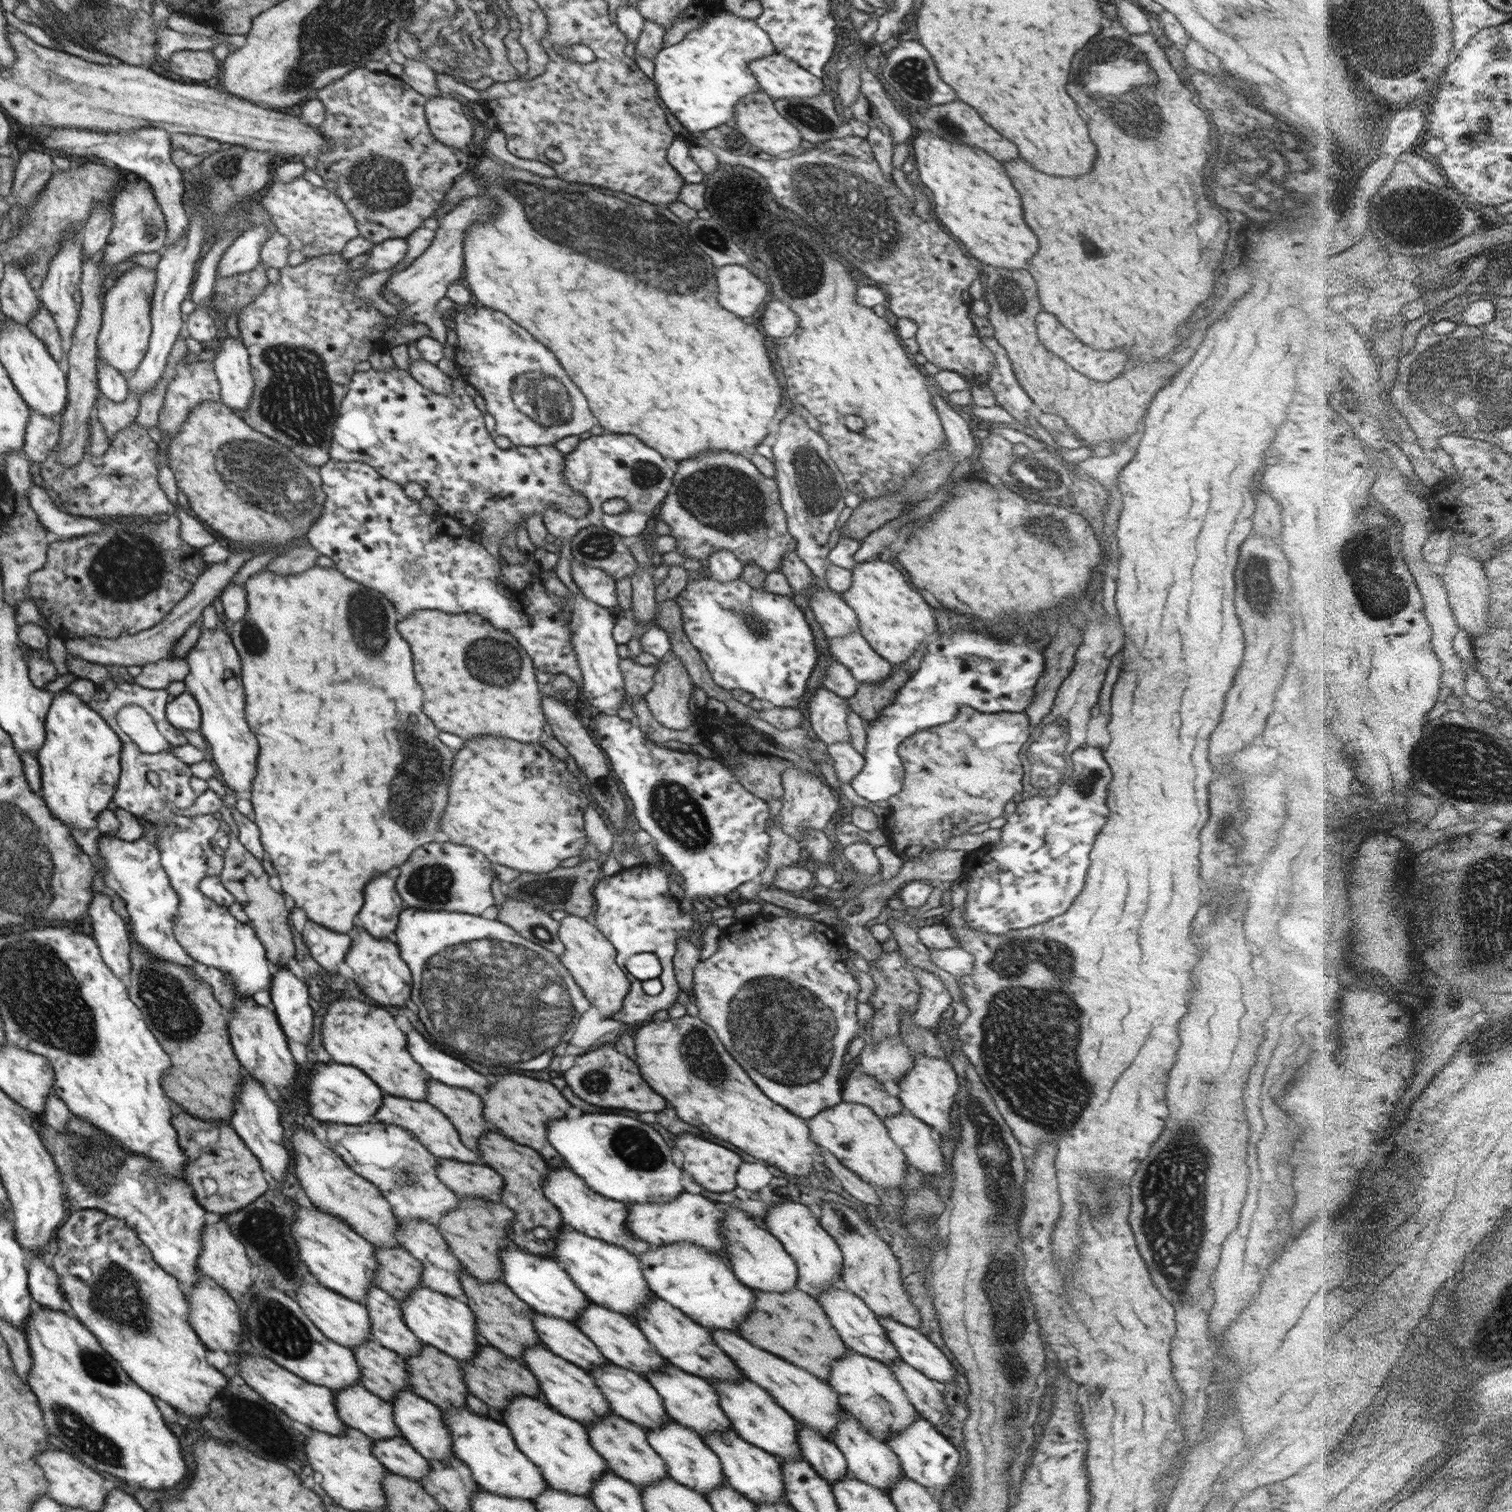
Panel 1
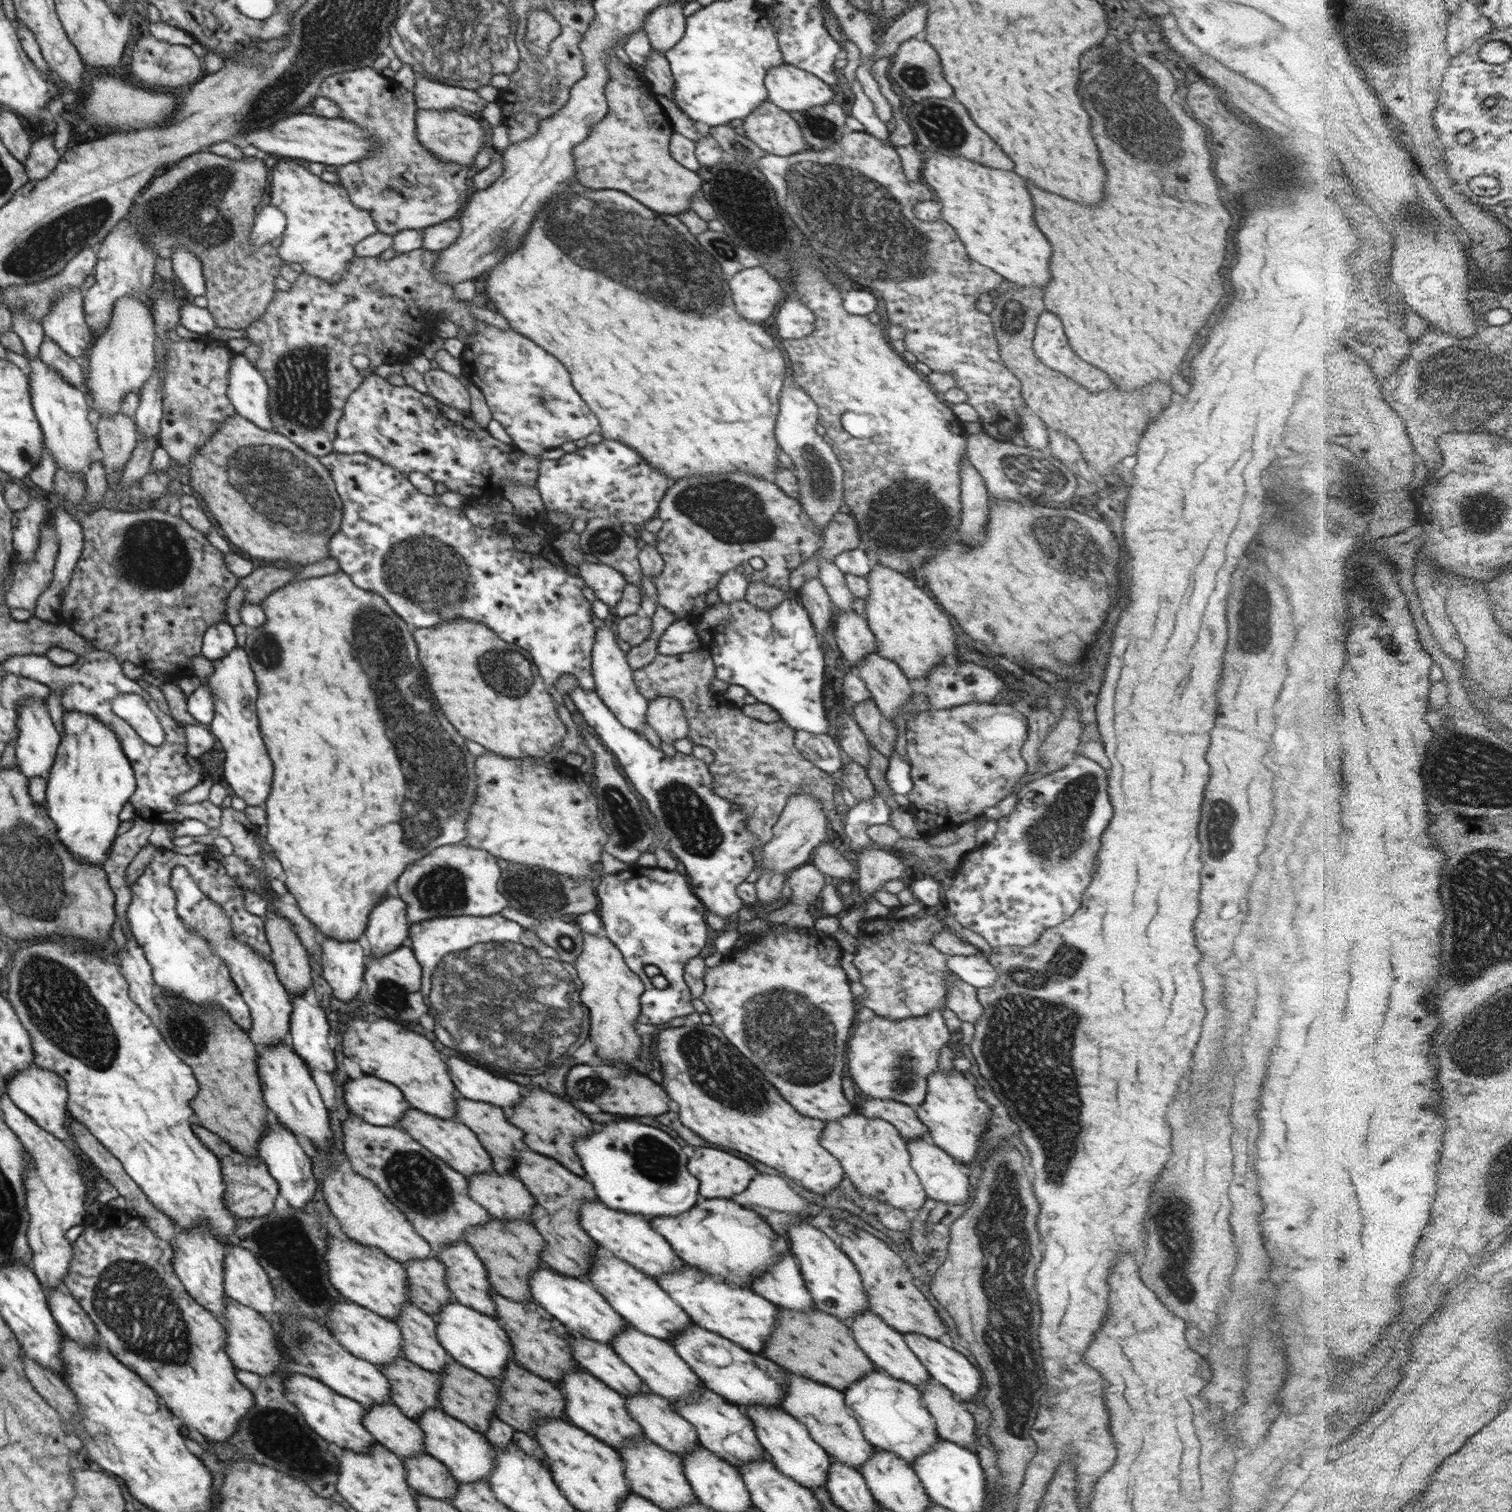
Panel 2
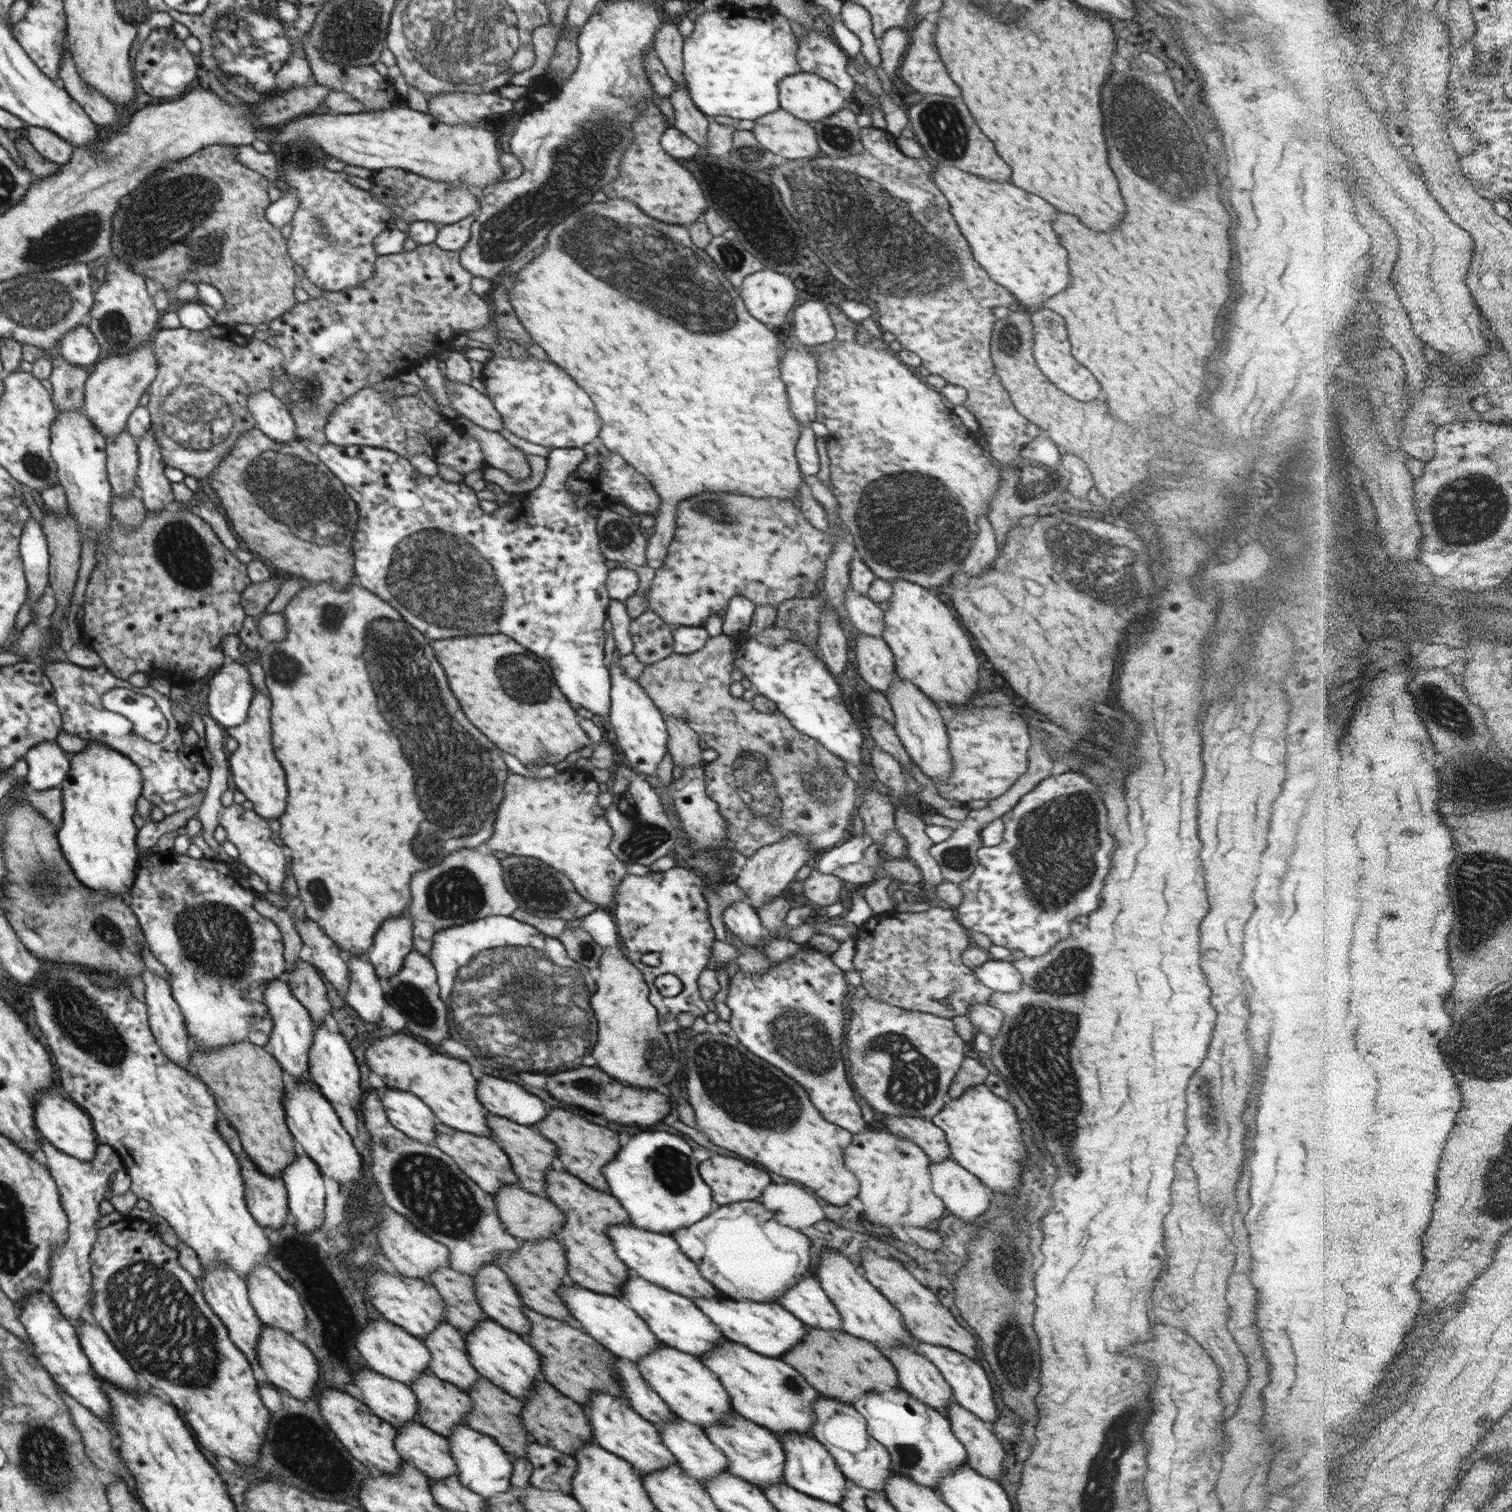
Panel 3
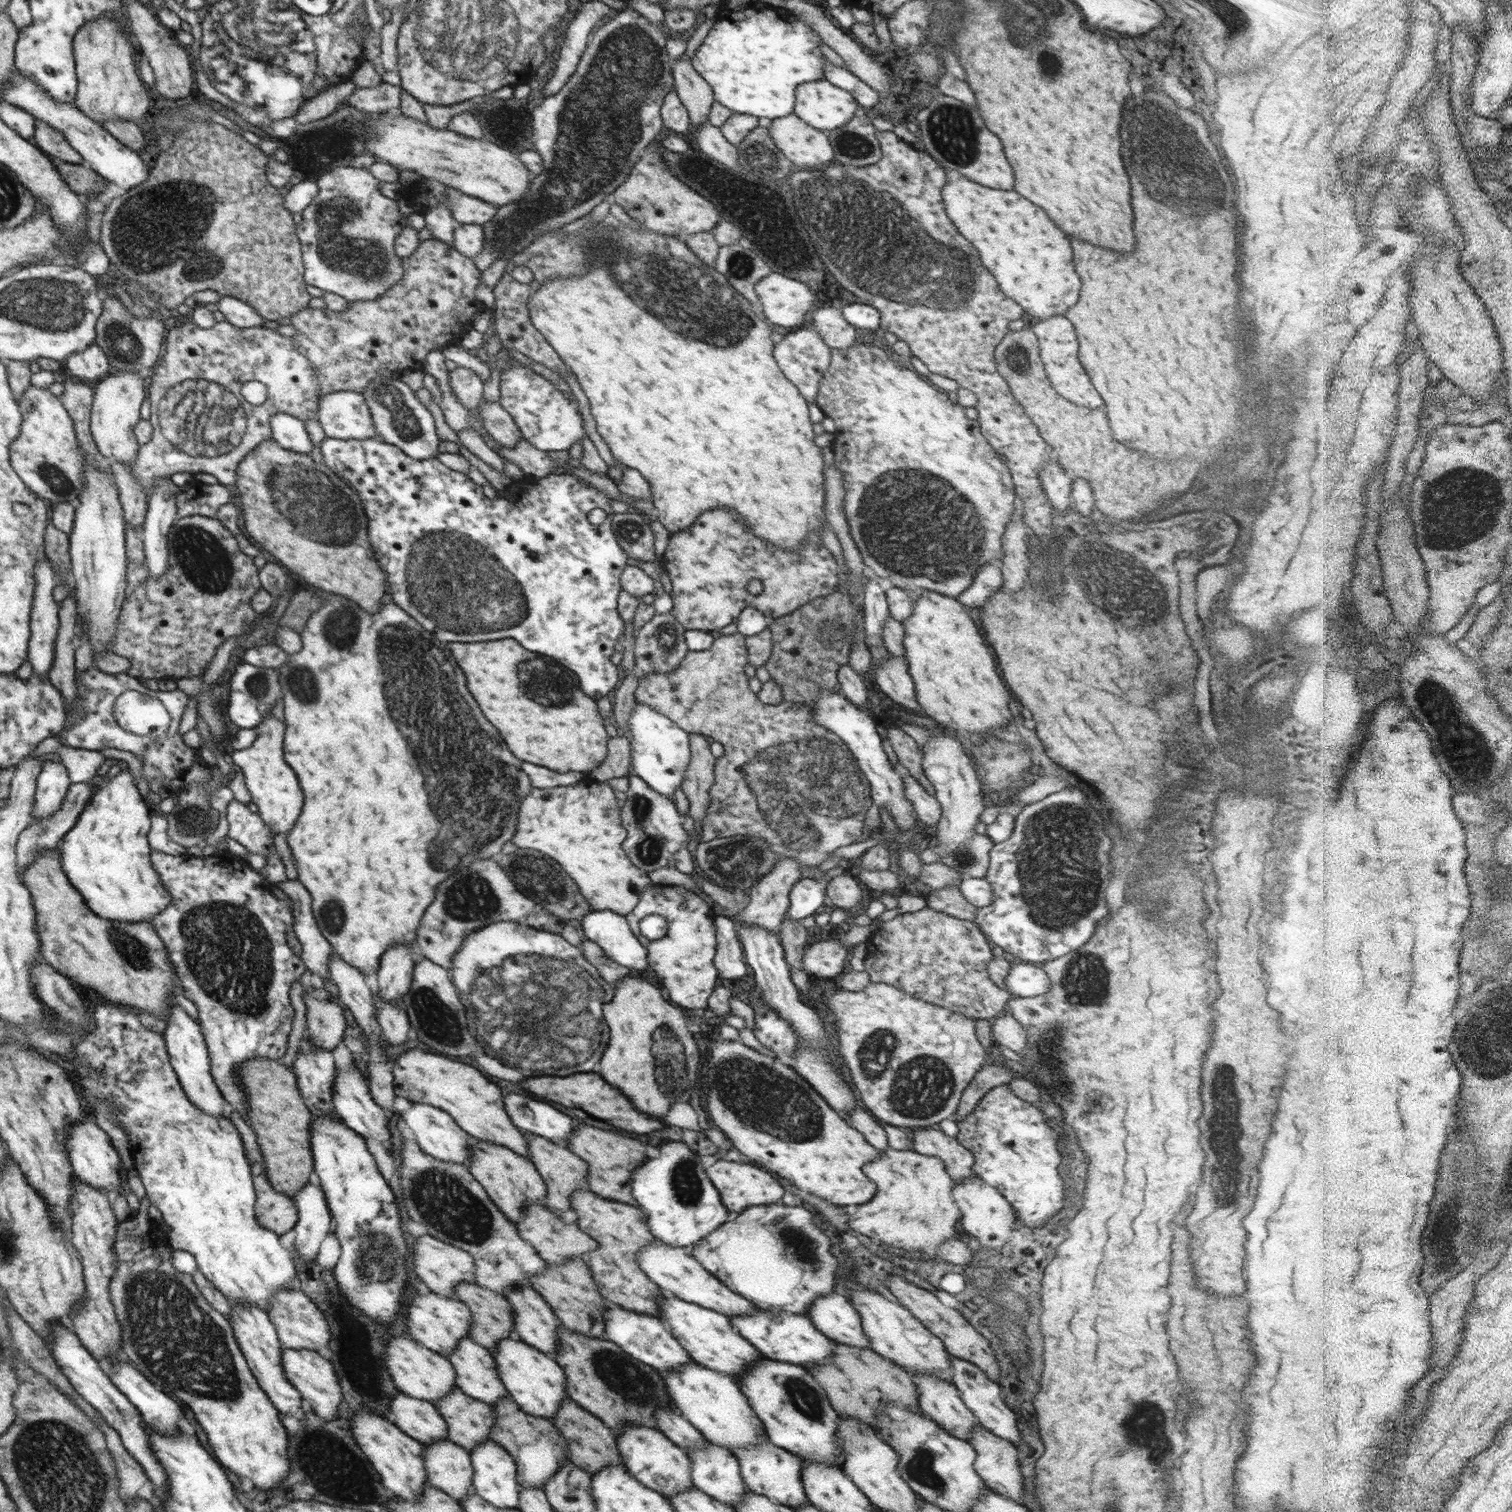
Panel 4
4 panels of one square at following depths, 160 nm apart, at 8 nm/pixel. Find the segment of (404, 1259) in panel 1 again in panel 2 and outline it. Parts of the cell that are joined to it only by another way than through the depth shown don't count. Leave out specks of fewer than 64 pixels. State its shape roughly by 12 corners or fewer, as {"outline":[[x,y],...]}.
{"outline":[[436,1258],[402,1263],[409,1298],[433,1316],[456,1301]]}

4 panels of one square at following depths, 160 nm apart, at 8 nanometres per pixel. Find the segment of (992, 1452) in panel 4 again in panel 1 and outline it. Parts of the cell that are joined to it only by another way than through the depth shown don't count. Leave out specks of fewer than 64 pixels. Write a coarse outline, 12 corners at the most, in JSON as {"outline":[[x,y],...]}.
{"outline":[[904,1361],[890,1367],[919,1414],[937,1428],[950,1413],[941,1385]]}

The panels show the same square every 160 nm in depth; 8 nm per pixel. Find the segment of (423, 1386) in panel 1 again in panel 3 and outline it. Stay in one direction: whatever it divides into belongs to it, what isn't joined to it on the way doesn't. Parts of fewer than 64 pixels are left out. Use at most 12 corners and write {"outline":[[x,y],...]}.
{"outline":[[483,1377],[466,1393],[465,1424],[494,1438],[510,1458],[533,1436],[524,1401]]}

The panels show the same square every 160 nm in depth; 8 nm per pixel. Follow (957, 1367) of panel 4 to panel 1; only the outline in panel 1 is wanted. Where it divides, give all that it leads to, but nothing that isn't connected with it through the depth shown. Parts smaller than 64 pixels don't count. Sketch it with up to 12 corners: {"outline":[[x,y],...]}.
{"outline":[[877,1319],[902,1361],[939,1385],[952,1363],[919,1329]]}

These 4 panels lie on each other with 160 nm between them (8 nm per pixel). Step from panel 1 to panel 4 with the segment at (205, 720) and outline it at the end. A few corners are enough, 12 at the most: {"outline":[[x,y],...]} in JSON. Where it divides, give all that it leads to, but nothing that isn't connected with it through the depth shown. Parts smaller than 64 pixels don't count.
{"outline":[[270,713],[232,760],[275,834],[288,834],[304,796],[284,761],[285,725]]}

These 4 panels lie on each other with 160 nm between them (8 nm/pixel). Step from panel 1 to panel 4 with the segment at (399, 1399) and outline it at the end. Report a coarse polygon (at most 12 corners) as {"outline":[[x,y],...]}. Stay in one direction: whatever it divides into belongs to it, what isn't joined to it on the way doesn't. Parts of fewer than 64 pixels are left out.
{"outline":[[490,1439],[469,1451],[474,1492],[516,1509],[510,1453]]}

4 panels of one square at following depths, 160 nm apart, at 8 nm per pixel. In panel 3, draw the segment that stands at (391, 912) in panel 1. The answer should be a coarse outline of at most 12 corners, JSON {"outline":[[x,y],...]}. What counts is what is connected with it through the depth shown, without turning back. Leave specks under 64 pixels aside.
{"outline":[[412,922],[378,927],[366,955],[380,980],[401,971],[412,949]]}

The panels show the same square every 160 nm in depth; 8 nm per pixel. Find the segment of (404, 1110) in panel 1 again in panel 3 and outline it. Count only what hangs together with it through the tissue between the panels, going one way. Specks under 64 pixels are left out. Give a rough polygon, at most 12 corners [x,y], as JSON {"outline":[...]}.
{"outline":[[436,1123],[435,1145],[494,1196],[519,1186],[490,1136]]}

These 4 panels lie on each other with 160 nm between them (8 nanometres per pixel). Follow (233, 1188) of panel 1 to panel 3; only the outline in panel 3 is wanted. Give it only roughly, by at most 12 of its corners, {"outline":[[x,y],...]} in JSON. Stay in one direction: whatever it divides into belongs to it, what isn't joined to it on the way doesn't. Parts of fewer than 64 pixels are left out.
{"outline":[[222,1118],[216,1128],[232,1149],[244,1200],[260,1227],[286,1224],[290,1208],[281,1177],[264,1174]]}

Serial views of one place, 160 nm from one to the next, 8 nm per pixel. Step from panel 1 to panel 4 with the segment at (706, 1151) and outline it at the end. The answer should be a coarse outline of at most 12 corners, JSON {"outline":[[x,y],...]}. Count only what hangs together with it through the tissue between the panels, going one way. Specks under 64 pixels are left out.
{"outline":[[717,1159],[706,1167],[722,1205],[740,1214],[781,1204],[784,1189],[756,1166]]}

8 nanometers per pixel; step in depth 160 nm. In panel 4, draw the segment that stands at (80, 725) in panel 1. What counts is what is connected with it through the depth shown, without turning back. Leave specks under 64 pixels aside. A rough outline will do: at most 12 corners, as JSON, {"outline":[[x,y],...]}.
{"outline":[[124,765],[58,846],[98,916],[150,922],[171,896]]}

